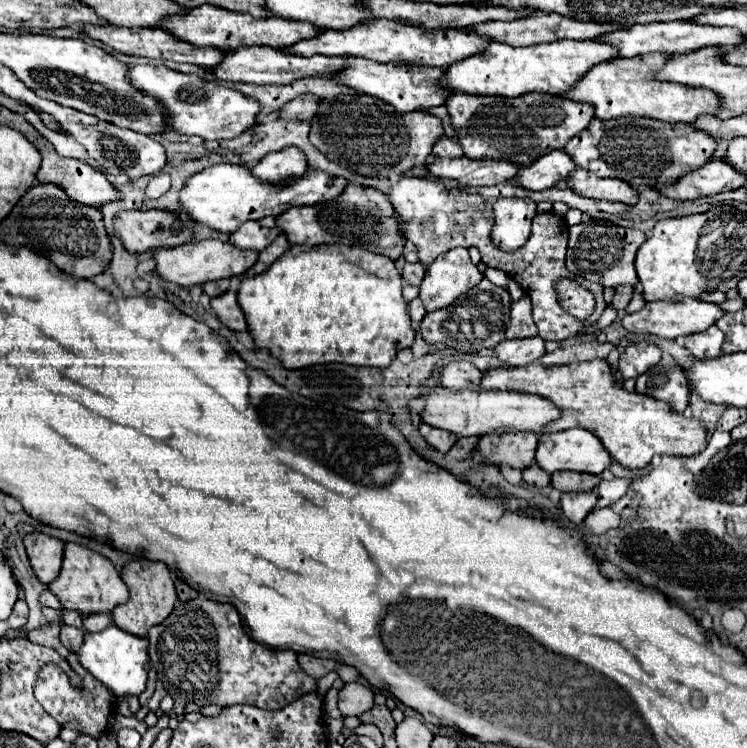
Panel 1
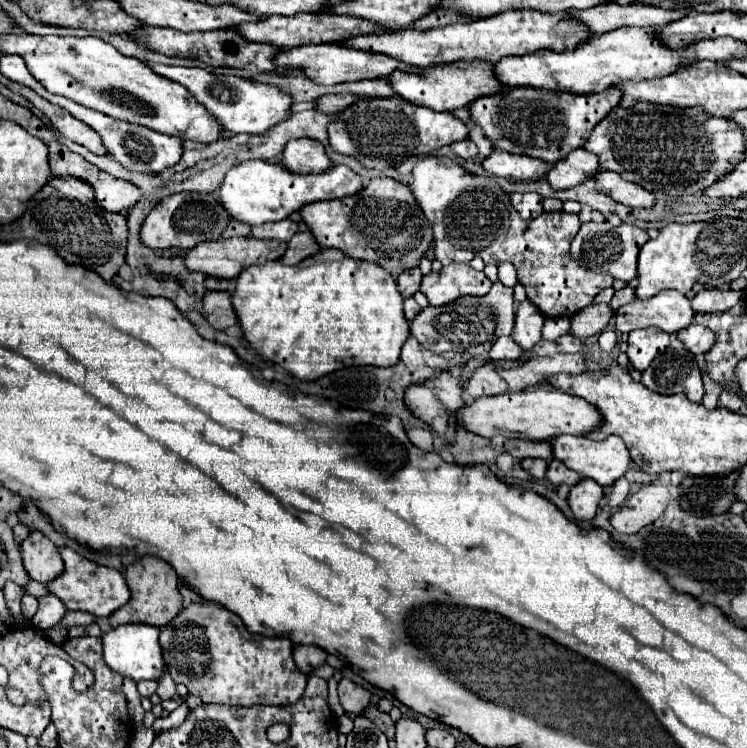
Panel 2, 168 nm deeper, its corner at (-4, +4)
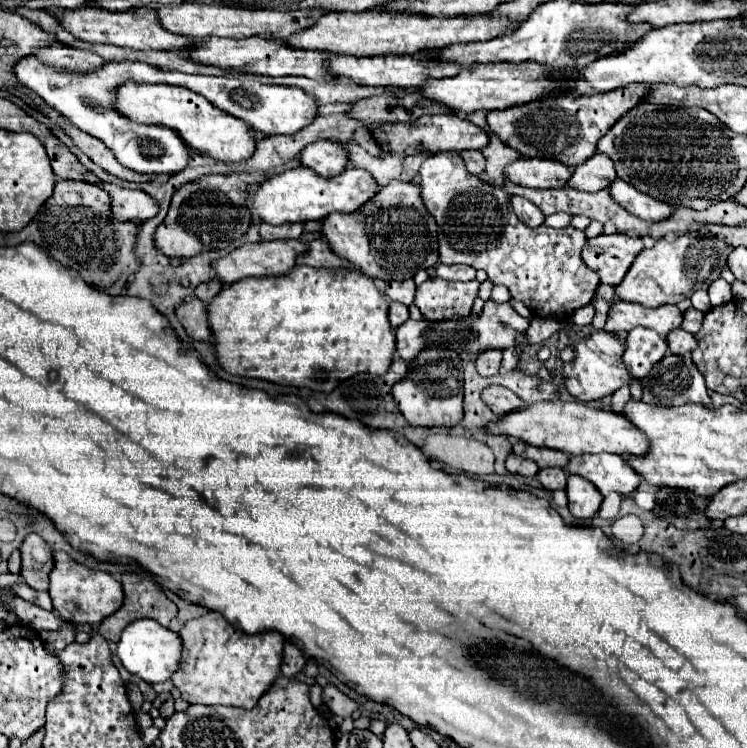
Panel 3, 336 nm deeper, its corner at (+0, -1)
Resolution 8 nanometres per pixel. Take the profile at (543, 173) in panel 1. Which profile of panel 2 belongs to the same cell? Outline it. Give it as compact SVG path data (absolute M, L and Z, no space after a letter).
M577 148L549 170L549 184L557 190L565 190L593 178L597 172L599 158L585 148Z

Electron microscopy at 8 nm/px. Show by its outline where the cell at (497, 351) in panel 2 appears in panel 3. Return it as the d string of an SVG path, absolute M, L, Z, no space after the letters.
M499 349L483 351L483 353L477 357L475 365L477 365L477 371L479 371L481 375L485 375L485 377L499 373L499 369L501 369L501 351L499 351Z

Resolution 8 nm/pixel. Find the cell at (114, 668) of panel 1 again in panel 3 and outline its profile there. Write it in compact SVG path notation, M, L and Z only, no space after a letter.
M139 619L139 621L129 623L123 629L121 639L115 643L113 653L119 657L119 661L123 663L123 667L131 675L135 675L135 677L139 677L139 679L143 679L151 685L153 683L163 683L175 673L175 669L179 665L177 661L181 659L181 639L179 639L177 633L173 633L171 629L161 627L153 619Z

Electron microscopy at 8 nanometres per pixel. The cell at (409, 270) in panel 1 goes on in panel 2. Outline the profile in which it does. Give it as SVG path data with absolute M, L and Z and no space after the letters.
M419 268L405 270L403 274L397 276L397 286L399 286L399 292L403 294L403 298L409 298L409 296L413 296L415 292L419 292L421 278L423 278L423 274L421 274Z

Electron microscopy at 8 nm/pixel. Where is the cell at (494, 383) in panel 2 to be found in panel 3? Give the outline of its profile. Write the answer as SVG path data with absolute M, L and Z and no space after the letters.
M493 385L493 387L487 387L483 393L481 393L481 399L483 403L495 413L495 415L501 415L501 413L509 413L509 411L517 411L521 407L525 407L525 403L509 389L501 387L501 385Z

